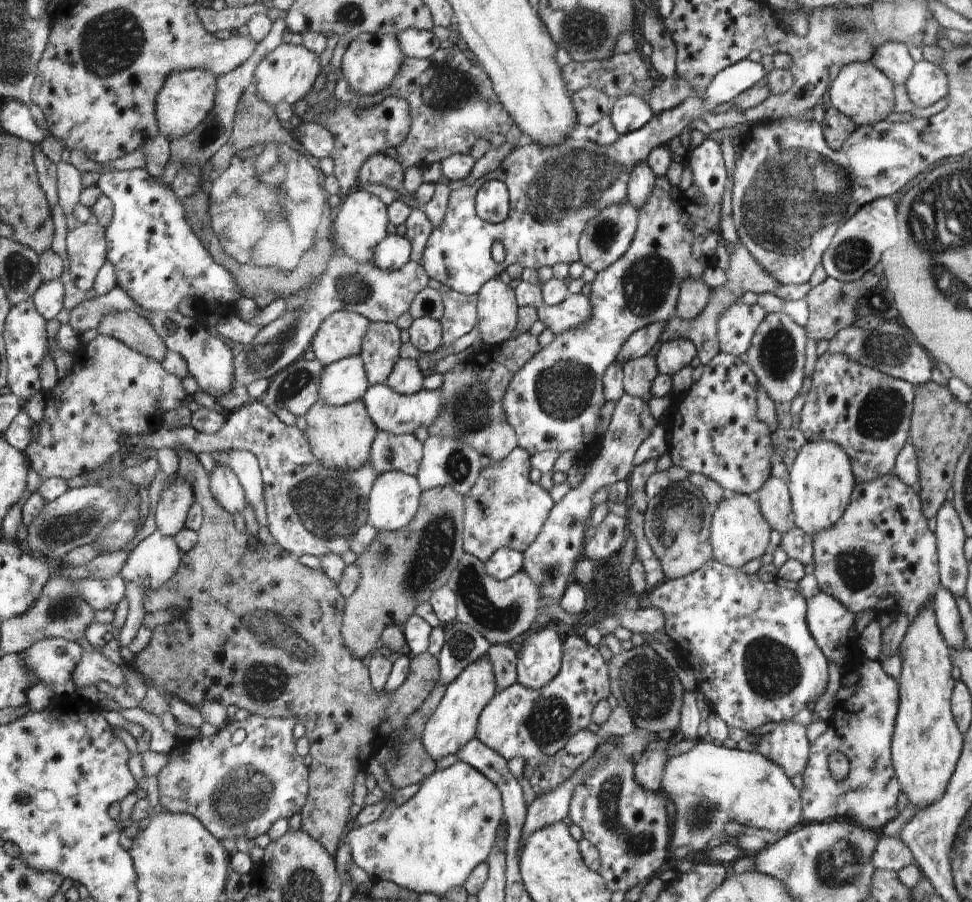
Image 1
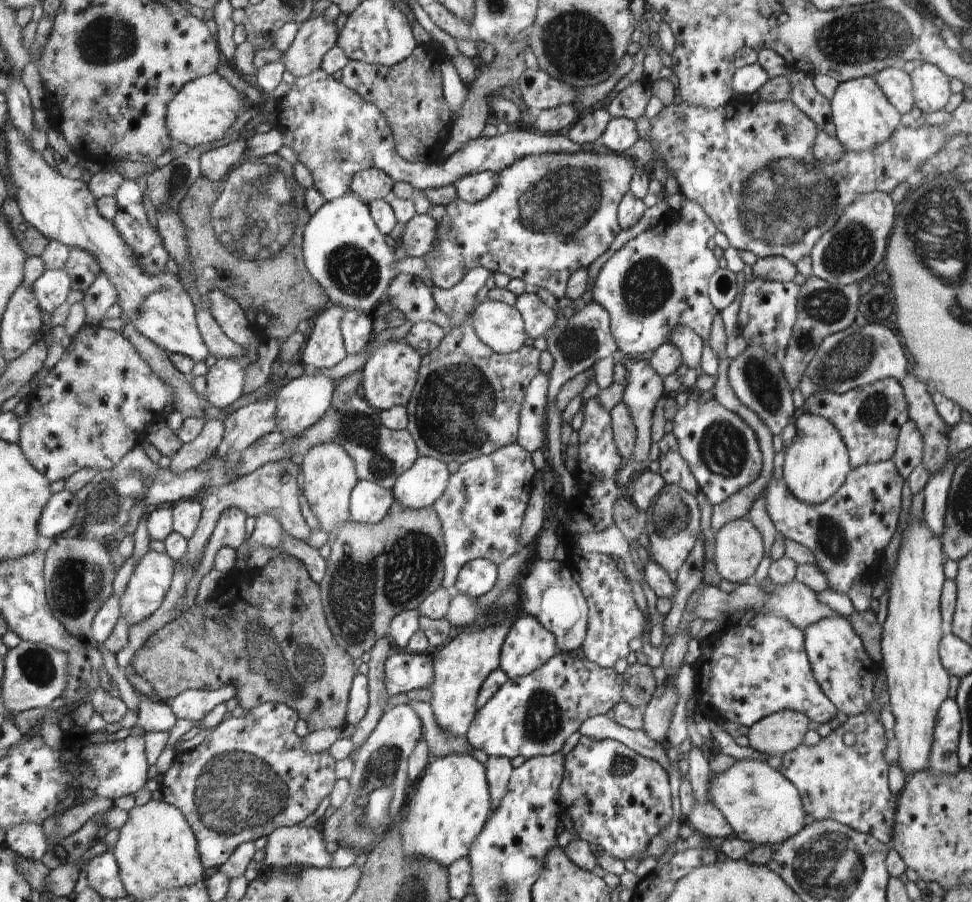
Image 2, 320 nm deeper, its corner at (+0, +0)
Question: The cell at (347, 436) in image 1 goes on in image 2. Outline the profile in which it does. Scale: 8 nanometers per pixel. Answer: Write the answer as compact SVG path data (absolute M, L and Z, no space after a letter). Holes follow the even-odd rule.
M336 443L316 445L298 461L303 476L302 494L306 497L319 529L332 534L332 530L351 520L349 500L357 484L357 469L343 446Z

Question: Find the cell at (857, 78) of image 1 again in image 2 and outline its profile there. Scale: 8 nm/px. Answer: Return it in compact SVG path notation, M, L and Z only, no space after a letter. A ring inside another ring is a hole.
M862 77L839 83L830 101L832 122L835 126L834 136L846 151L859 153L875 149L886 142L901 125L901 114L890 104L872 77Z

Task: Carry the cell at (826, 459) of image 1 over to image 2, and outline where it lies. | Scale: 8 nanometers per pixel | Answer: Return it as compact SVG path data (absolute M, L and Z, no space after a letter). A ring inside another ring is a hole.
M803 413L795 427L797 433L790 447L779 457L778 473L796 498L815 505L828 500L844 484L852 468L849 449L837 427L820 415Z

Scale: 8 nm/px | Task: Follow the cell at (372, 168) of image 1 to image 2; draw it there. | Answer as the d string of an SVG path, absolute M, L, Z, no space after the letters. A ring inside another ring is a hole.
M369 167L353 177L352 190L359 199L369 204L372 201L384 199L393 189L394 183L387 172Z

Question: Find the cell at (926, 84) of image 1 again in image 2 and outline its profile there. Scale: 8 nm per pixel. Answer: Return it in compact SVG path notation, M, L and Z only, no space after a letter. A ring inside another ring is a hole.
M921 62L909 74L915 106L923 113L935 113L945 108L950 98L949 76L932 63Z

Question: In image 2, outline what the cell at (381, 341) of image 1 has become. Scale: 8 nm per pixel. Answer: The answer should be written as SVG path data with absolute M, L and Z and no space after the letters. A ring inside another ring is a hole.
M345 309L340 325L346 352L348 354L362 352L364 345L372 336L372 316L362 311Z

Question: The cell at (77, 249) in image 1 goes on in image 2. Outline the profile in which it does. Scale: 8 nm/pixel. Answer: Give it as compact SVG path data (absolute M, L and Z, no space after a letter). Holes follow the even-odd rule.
M72 246L69 249L64 270L70 277L71 288L85 293L100 274L101 266L88 251L80 249L78 246Z

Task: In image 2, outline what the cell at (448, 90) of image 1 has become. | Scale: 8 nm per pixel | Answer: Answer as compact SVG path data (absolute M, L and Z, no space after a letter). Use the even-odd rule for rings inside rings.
M434 43L418 45L414 52L398 65L387 67L381 64L366 64L362 61L349 60L349 64L342 69L341 81L350 90L357 91L363 99L379 108L386 122L389 123L390 130L393 131L397 153L411 163L438 164L436 152L443 149L449 137L448 124L452 122L451 111L446 100L442 98L441 62L438 62L437 54L441 52Z

